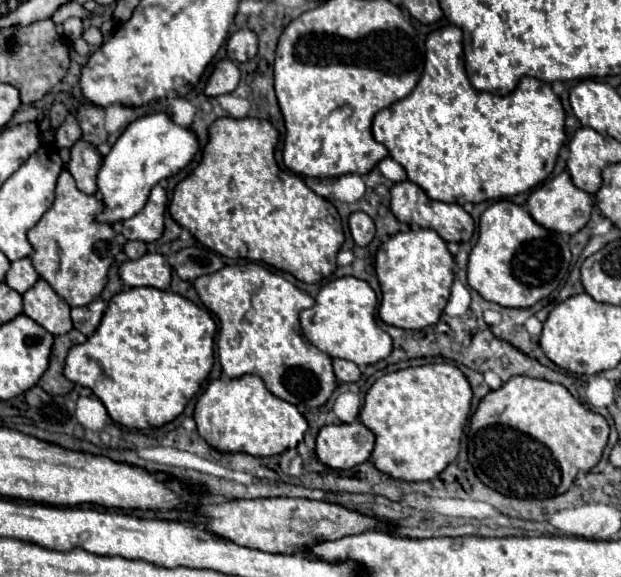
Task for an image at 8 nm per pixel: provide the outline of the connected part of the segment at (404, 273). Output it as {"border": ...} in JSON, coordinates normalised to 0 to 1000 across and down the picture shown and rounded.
{"border":[[[699,399],[641,402],[609,430],[605,478],[615,503],[609,530],[612,555],[638,568],[680,572],[709,555],[731,485],[731,447]]]}

